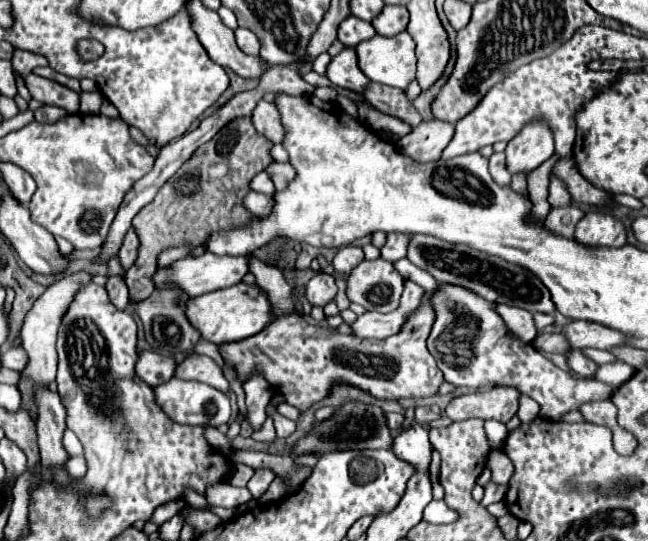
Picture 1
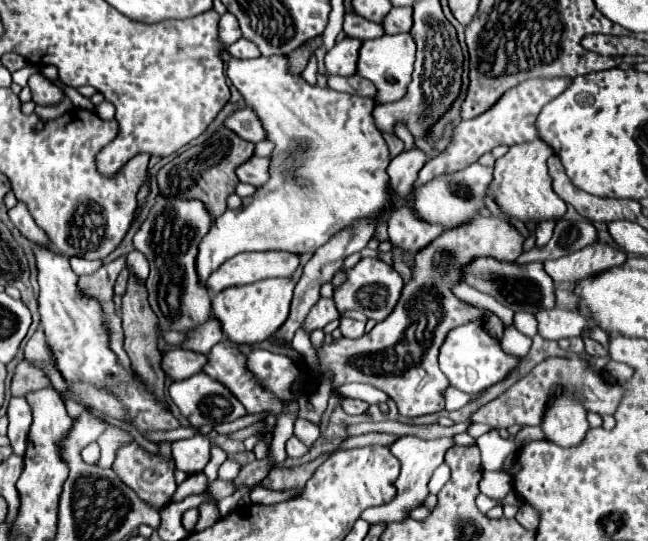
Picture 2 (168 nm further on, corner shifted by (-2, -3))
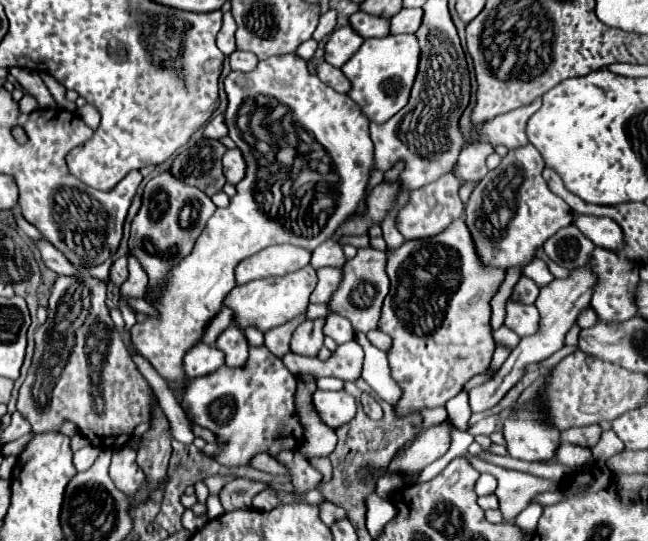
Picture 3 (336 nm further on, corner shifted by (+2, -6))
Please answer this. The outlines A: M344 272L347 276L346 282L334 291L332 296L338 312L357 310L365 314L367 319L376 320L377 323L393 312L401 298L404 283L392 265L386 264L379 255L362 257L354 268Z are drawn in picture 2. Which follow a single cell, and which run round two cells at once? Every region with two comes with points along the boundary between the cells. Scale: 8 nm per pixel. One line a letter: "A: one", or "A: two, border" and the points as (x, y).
A: one

